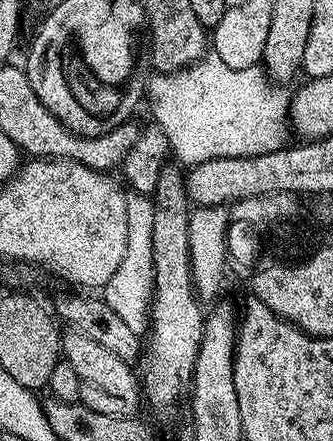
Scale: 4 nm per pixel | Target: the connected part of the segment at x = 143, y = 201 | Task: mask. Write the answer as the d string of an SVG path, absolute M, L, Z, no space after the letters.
M128 195L125 202L126 226L135 226L135 244L125 244L125 258L121 258L121 266L109 278L109 282L101 289L101 298L116 314L133 330L133 334L142 337L149 328L149 309L151 293L155 286L153 270L153 203L146 195Z

